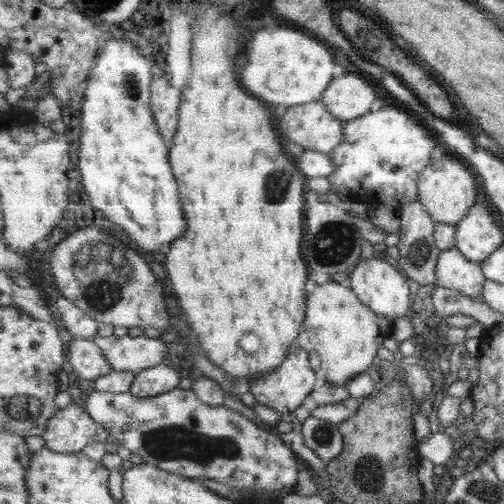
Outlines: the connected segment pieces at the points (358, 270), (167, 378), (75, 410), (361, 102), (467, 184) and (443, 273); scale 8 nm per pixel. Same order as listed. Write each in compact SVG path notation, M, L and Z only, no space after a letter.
M371 257L361 260L351 274L351 288L361 301L377 314L395 319L405 317L412 307L411 281L397 268L397 264L388 258Z
M161 363L135 374L131 393L147 398L175 390L181 384L181 372Z
M70 402L49 420L47 433L42 438L49 449L71 454L83 452L92 442L105 443L111 434L105 426L93 420L85 405Z
M343 74L332 80L322 101L333 115L345 122L371 112L377 98L377 90L371 82L359 74Z
M451 156L433 160L419 178L418 198L436 223L456 225L468 216L469 210L477 202L479 181L463 162Z
M457 247L442 251L437 262L438 287L457 290L477 299L483 295L486 283L481 264L467 259Z

